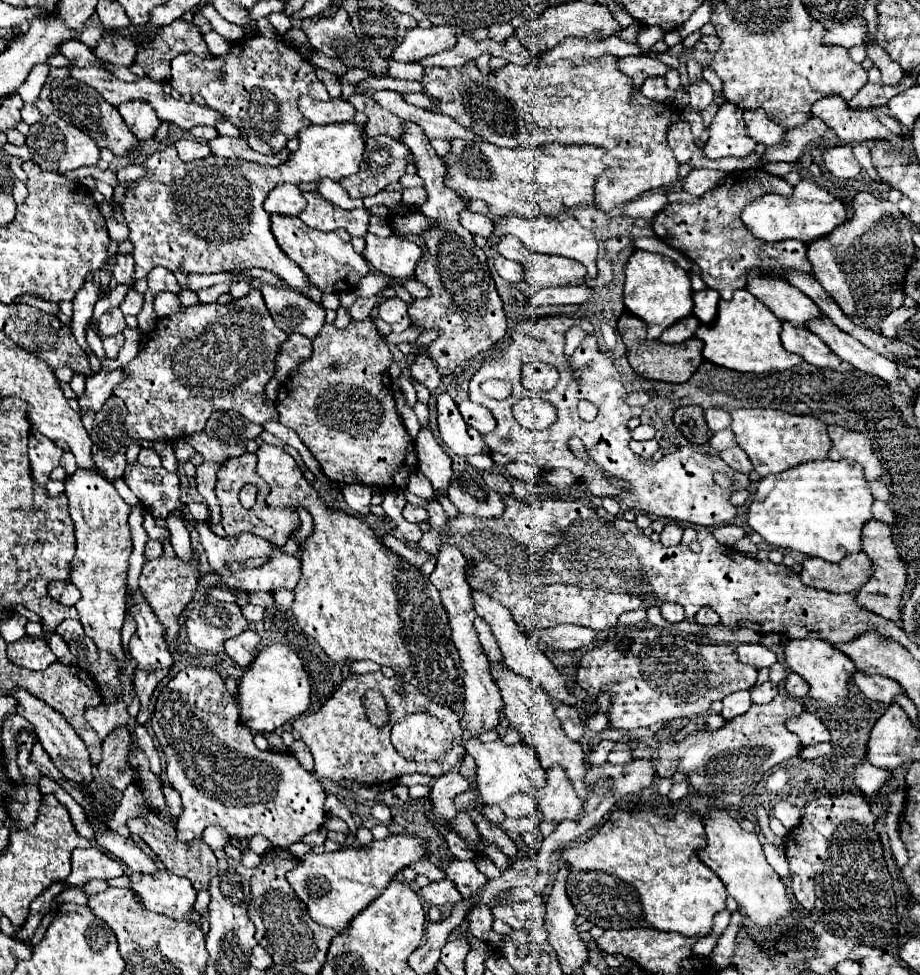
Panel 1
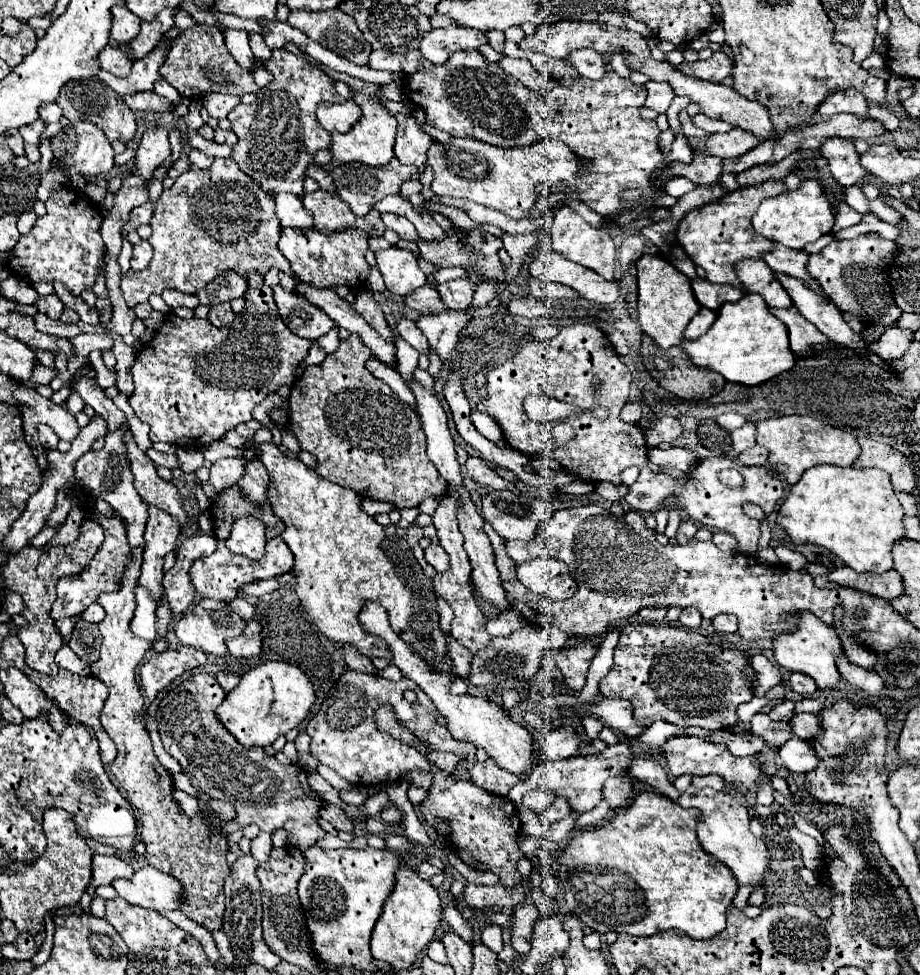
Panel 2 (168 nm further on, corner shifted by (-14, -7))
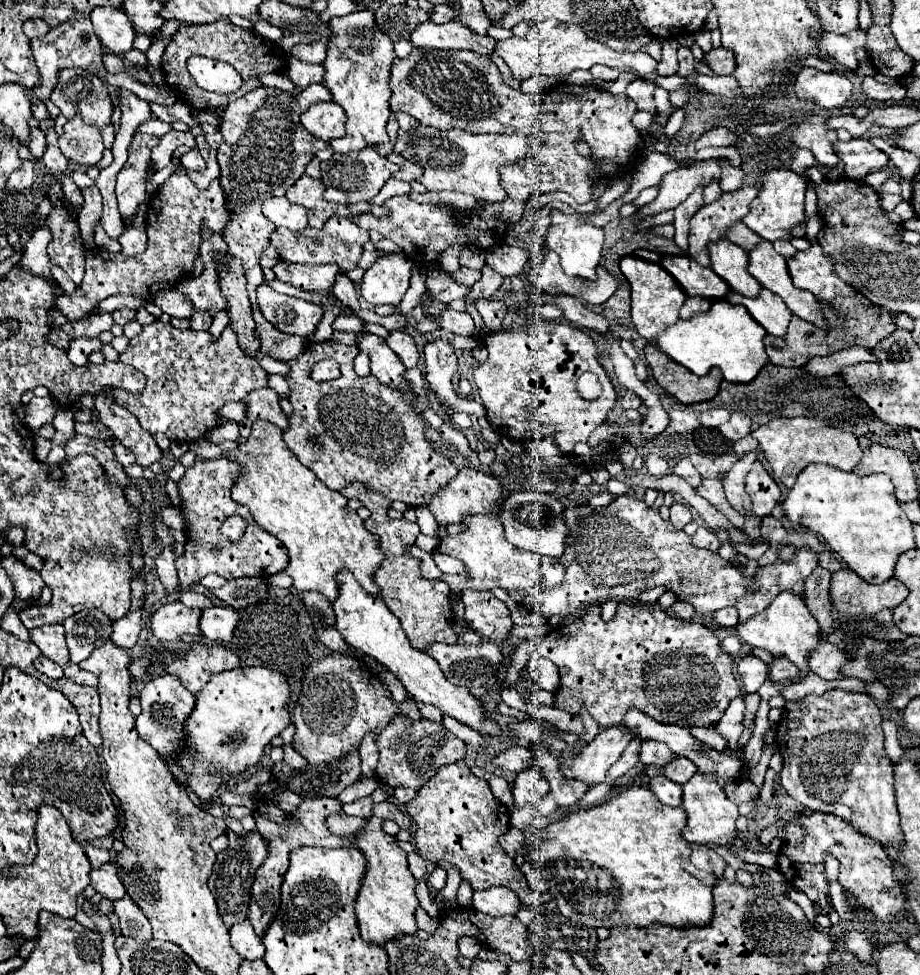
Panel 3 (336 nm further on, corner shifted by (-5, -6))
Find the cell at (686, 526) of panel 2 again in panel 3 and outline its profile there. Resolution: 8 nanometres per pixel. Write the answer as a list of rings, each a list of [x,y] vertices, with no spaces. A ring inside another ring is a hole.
[[[673,503],[671,507],[671,523],[677,529],[683,529],[691,521],[691,511],[683,503]]]

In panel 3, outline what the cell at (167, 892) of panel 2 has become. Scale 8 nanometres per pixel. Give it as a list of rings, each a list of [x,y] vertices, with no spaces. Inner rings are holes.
[[[105,863],[99,869],[91,869],[91,873],[89,873],[93,889],[109,901],[117,901],[117,899],[125,897],[125,887],[123,887],[117,871],[119,871],[119,867],[115,863]]]

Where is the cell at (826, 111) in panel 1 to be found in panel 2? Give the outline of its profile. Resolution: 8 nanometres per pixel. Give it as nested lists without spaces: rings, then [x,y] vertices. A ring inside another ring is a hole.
[[[848,88],[844,92],[836,92],[834,96],[828,96],[822,106],[818,108],[818,114],[822,118],[830,118],[834,114],[856,114],[860,118],[870,118],[868,116],[868,106],[862,94],[858,94],[854,88]]]

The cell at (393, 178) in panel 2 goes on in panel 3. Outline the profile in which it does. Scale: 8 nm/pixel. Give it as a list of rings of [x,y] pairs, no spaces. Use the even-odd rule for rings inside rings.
[[[365,147],[361,151],[351,151],[345,155],[335,153],[329,161],[321,163],[321,181],[325,185],[323,197],[327,201],[343,203],[343,205],[351,205],[357,201],[371,201],[381,191],[385,181],[397,171],[399,171],[397,165],[393,165],[389,159],[381,157],[377,151],[373,151],[369,147]]]

